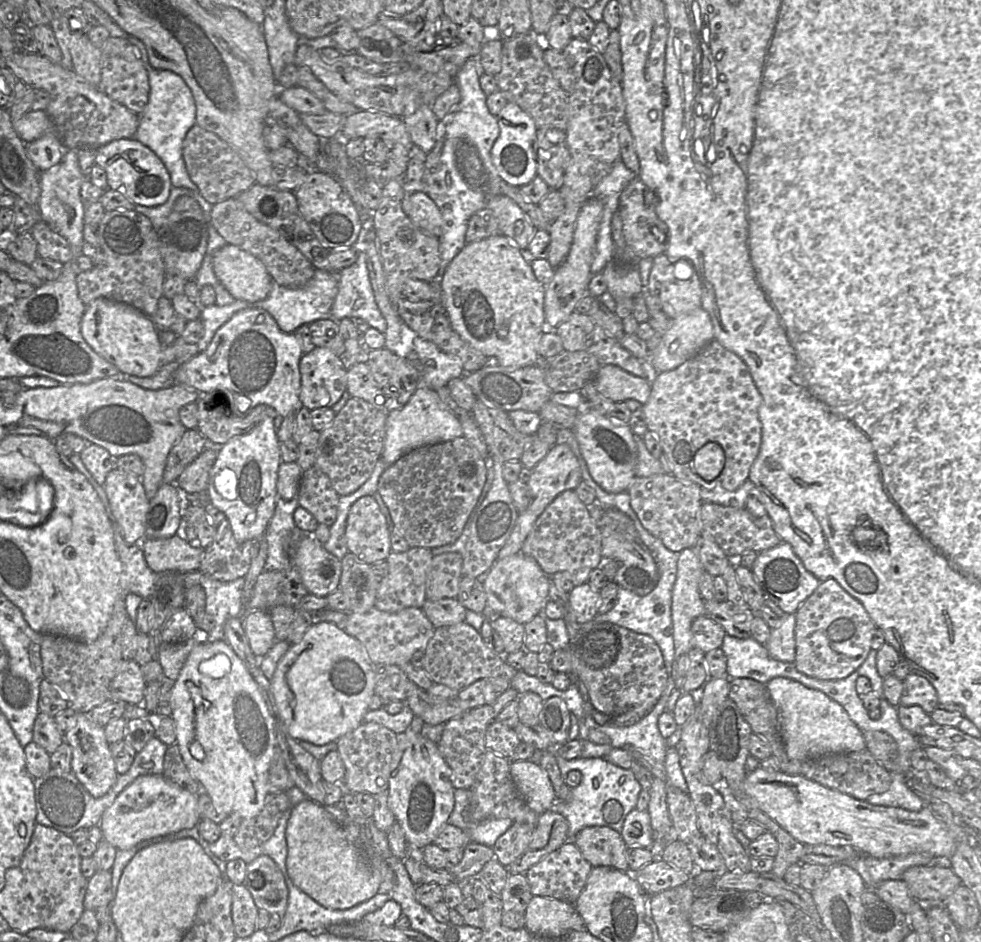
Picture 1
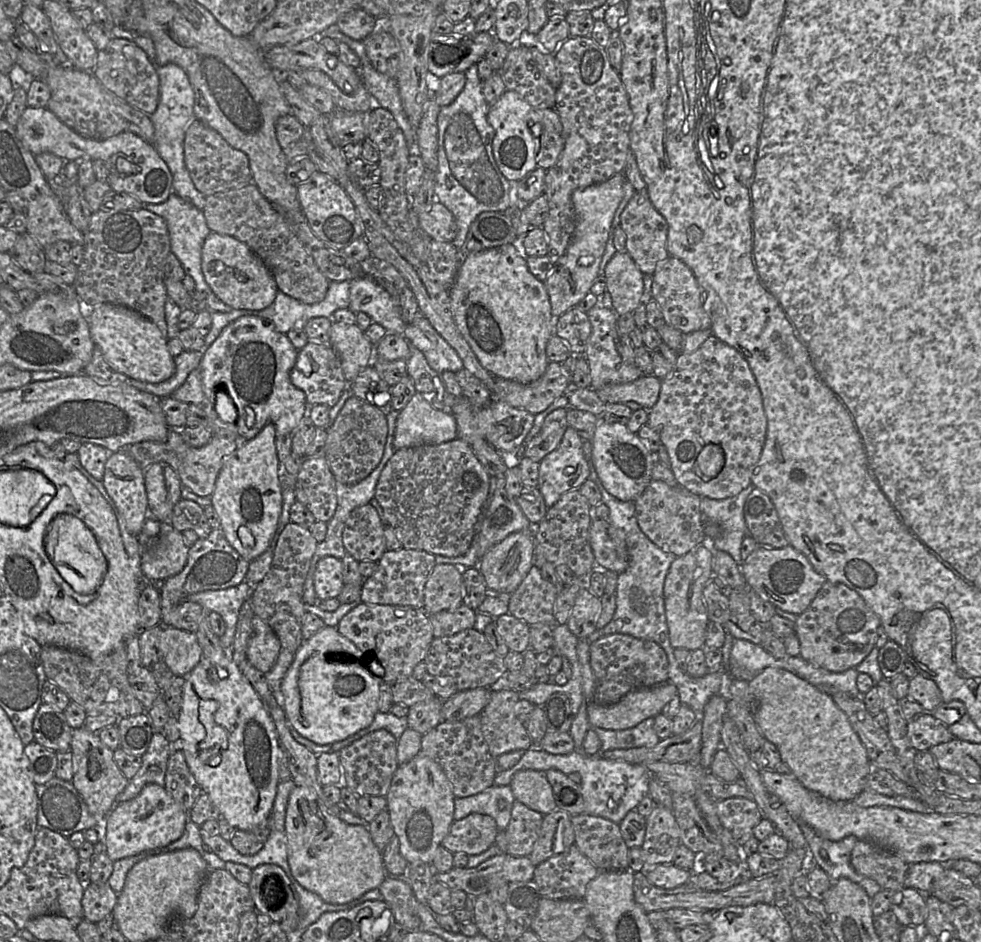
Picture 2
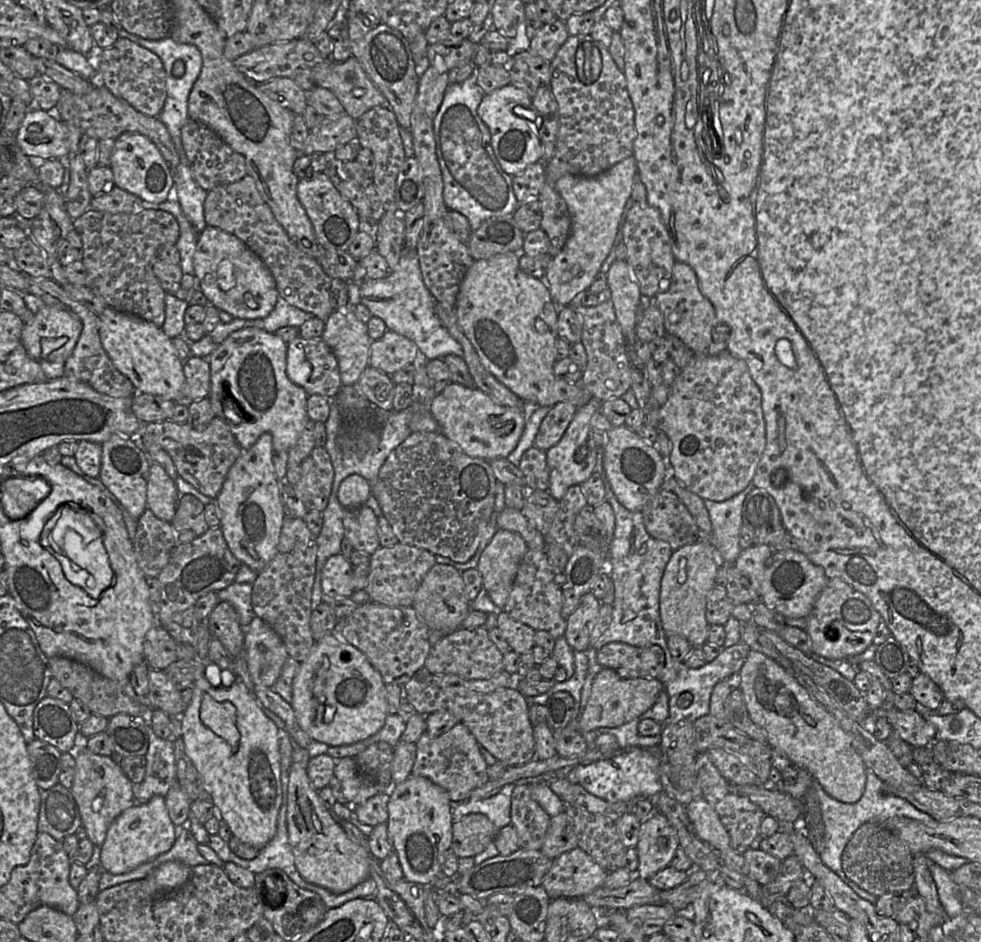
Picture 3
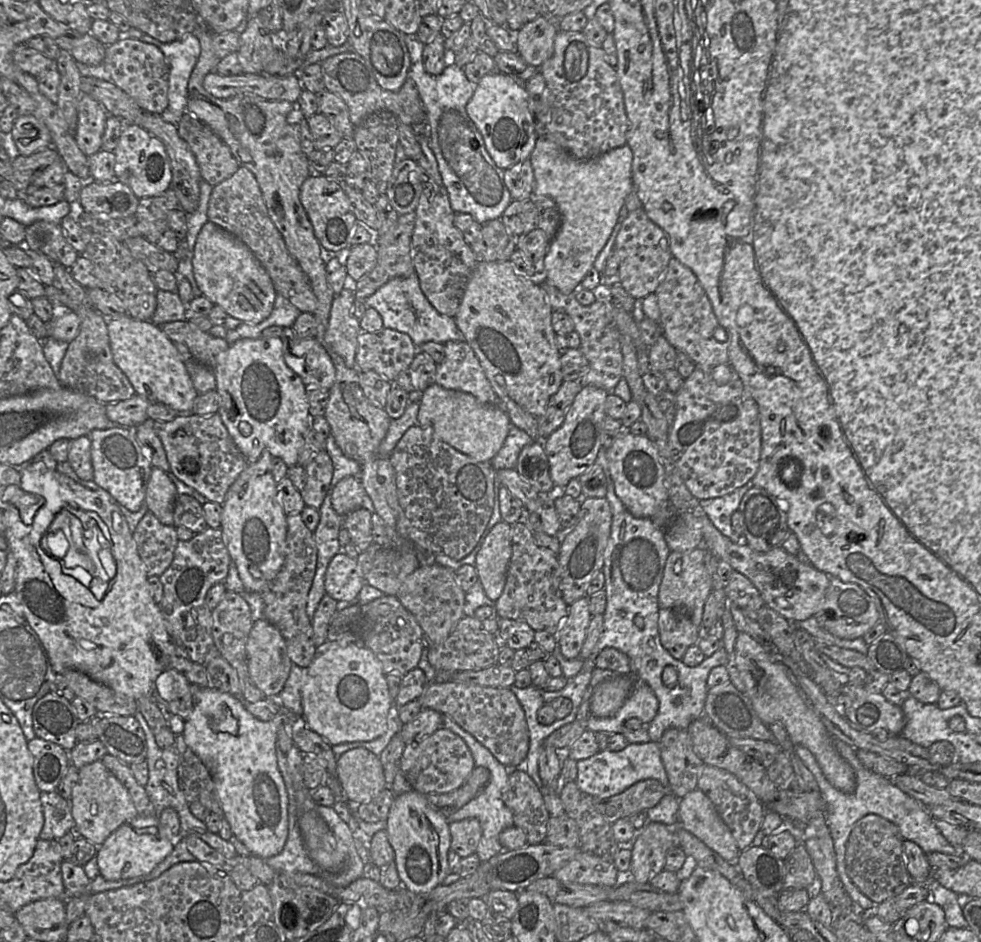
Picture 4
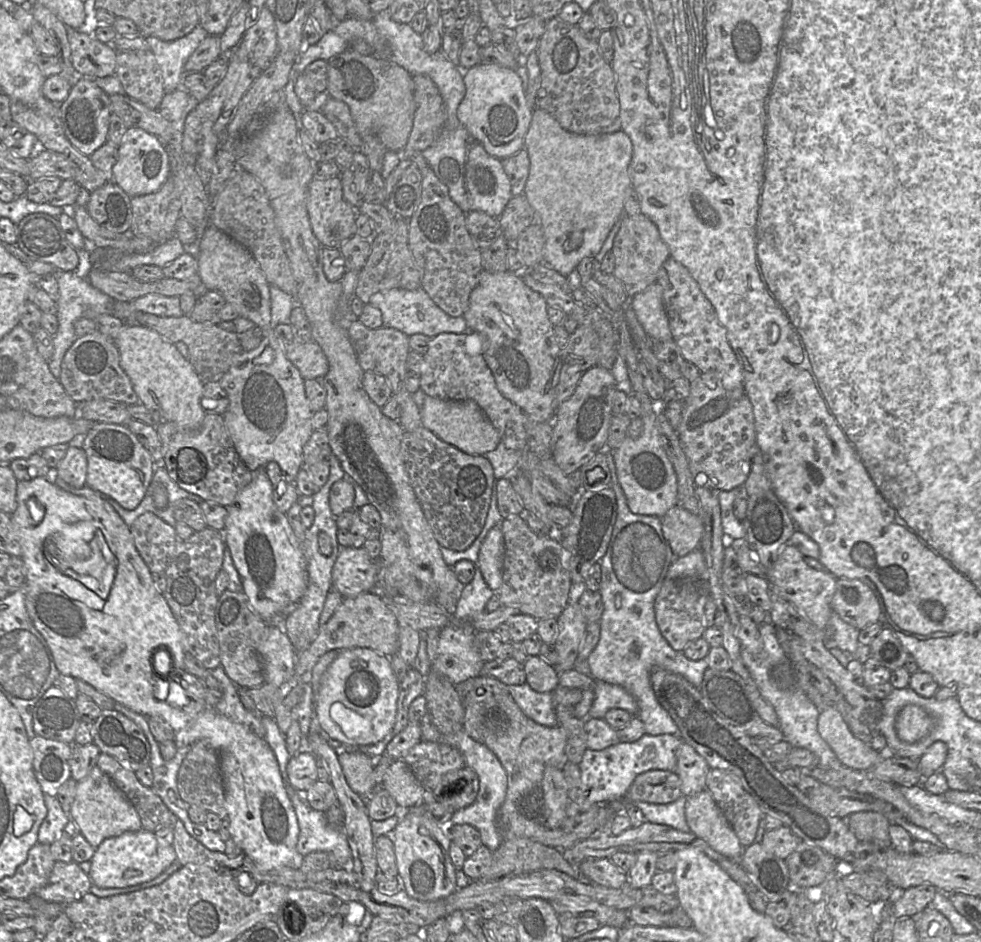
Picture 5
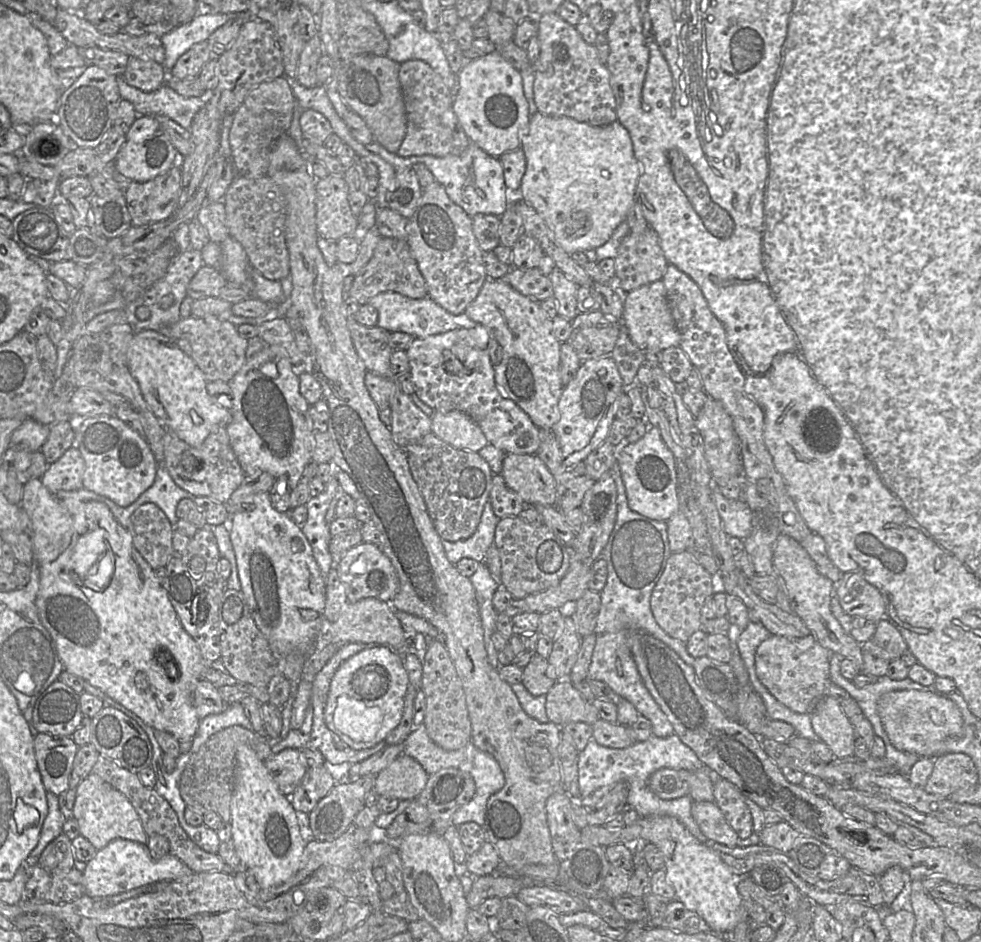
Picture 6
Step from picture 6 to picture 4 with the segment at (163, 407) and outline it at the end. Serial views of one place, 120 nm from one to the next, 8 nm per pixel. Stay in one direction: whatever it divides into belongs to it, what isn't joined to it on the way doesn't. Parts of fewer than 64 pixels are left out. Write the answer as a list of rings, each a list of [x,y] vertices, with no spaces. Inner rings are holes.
[[[127,316],[108,319],[107,329],[114,363],[126,375],[136,394],[151,403],[165,404],[179,413],[191,413],[199,393],[187,372],[182,355],[161,327],[152,321]]]

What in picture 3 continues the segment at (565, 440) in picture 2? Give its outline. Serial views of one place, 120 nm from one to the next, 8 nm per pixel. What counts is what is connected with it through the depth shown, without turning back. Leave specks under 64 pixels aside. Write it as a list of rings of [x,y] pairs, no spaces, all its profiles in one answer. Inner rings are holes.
[[[592,397],[587,404],[578,407],[561,440],[546,451],[549,469],[549,488],[547,491],[557,501],[561,500],[570,486],[581,485],[594,472],[597,451],[590,421],[594,413],[600,411],[601,402],[603,401]]]

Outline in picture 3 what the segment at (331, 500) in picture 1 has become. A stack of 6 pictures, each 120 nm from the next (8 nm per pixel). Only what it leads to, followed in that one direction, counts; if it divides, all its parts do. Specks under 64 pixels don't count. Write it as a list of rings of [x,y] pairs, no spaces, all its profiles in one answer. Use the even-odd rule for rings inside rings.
[[[315,447],[301,463],[301,478],[292,485],[308,511],[323,512],[332,492],[334,468],[325,447]]]

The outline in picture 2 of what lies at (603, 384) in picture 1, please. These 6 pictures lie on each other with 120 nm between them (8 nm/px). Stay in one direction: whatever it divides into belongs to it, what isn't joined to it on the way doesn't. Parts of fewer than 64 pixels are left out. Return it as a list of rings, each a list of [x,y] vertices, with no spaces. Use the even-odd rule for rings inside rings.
[[[643,375],[640,378],[622,384],[607,384],[597,392],[605,403],[626,403],[633,401],[641,408],[650,410],[657,402],[661,389],[661,380],[654,375]]]

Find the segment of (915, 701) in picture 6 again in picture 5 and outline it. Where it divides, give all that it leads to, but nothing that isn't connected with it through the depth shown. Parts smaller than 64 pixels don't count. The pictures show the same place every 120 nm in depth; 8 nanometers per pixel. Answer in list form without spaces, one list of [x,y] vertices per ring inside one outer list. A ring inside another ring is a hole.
[[[913,704],[904,706],[895,719],[898,738],[909,744],[921,740],[933,727],[934,719],[923,708]]]

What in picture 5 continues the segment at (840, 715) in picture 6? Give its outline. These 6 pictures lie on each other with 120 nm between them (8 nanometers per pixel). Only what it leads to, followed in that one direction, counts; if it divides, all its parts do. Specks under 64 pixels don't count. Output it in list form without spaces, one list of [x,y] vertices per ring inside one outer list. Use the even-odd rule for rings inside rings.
[[[835,707],[819,710],[817,730],[845,767],[870,771],[886,757],[885,753],[875,751],[857,739]]]

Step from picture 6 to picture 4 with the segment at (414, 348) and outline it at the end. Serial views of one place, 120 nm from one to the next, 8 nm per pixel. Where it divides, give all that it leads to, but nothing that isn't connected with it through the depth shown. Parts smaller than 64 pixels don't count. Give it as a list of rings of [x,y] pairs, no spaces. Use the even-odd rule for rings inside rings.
[[[448,341],[444,349],[445,357],[437,364],[435,384],[469,393],[483,404],[499,407],[500,398],[494,392],[470,345],[466,341]]]

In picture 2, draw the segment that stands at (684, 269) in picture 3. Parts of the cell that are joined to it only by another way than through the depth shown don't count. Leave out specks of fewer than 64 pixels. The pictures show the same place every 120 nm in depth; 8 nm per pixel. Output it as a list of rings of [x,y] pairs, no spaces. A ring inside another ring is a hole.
[[[669,256],[658,262],[651,284],[652,298],[658,303],[665,324],[683,335],[711,328],[711,319],[703,307],[703,292],[692,270],[679,258]]]

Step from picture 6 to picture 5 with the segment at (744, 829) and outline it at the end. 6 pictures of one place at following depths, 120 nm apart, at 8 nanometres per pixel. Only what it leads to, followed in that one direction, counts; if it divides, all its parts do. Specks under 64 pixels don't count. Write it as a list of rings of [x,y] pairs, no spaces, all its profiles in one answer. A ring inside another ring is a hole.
[[[710,768],[706,789],[712,794],[741,846],[747,847],[754,843],[763,811],[738,778],[726,771]]]

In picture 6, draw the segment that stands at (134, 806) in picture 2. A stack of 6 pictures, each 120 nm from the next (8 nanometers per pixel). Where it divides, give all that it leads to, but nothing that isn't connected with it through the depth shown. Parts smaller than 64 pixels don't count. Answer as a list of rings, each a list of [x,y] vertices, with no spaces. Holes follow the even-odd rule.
[[[117,838],[104,848],[97,850],[95,856],[86,863],[83,871],[84,894],[91,898],[103,898],[118,895],[142,886],[153,885],[161,881],[172,881],[191,875],[193,871],[177,857],[166,854],[162,858],[152,859],[146,844]]]

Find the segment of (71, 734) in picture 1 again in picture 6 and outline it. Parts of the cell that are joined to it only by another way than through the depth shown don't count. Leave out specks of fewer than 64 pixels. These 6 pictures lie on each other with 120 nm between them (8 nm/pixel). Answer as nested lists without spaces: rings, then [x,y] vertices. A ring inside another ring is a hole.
[[[92,772],[76,788],[73,818],[78,824],[80,835],[96,850],[117,838],[141,844],[146,844],[148,839],[137,812],[126,796]]]

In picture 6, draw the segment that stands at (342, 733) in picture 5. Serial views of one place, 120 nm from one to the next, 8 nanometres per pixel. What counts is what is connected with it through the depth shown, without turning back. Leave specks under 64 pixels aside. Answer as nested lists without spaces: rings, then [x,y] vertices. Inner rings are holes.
[[[375,646],[353,655],[335,672],[324,709],[327,728],[350,748],[372,748],[395,729],[403,714],[409,677],[402,658],[387,646]]]

